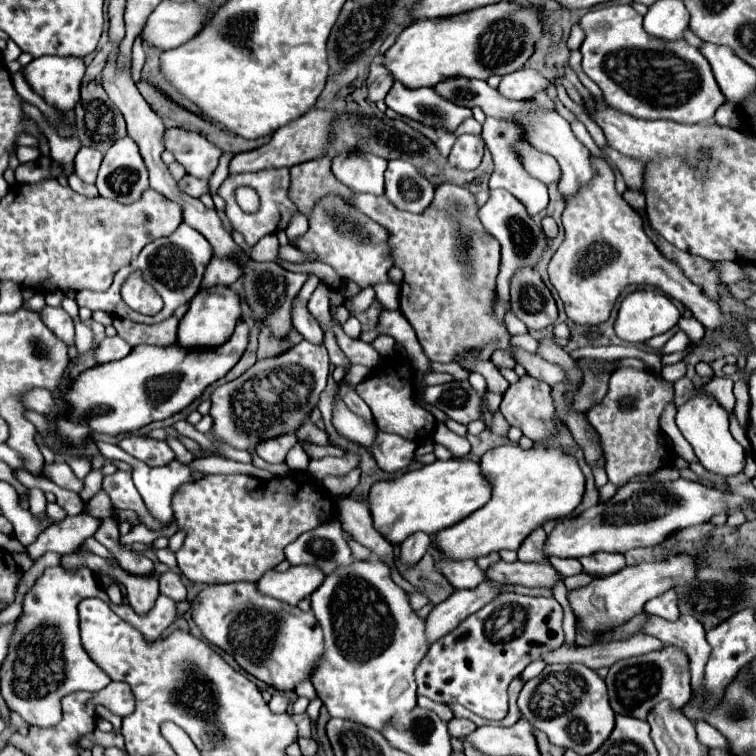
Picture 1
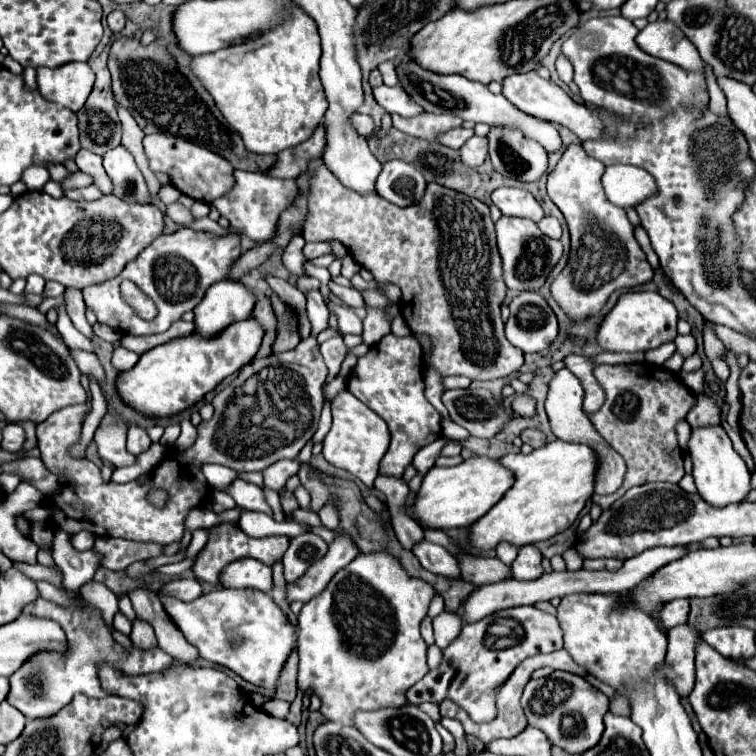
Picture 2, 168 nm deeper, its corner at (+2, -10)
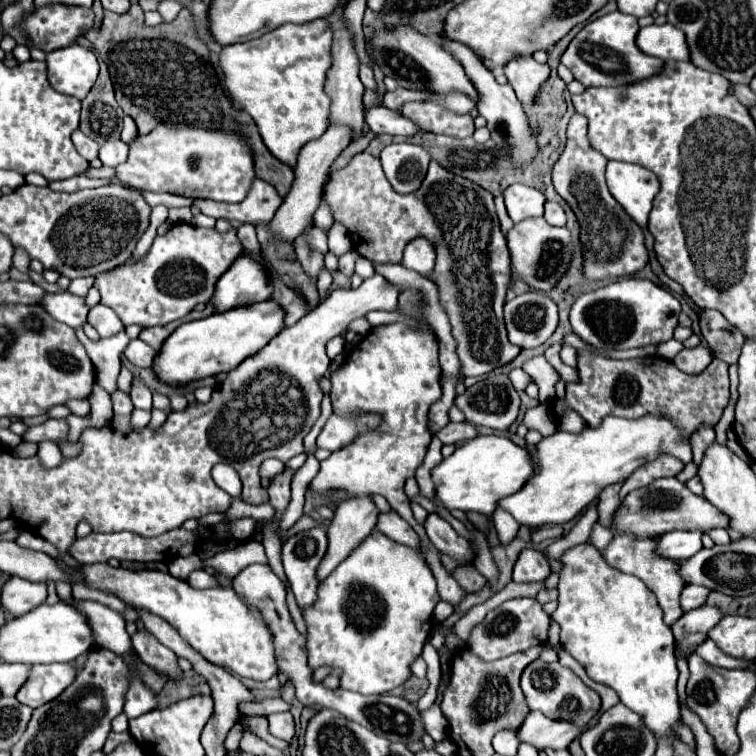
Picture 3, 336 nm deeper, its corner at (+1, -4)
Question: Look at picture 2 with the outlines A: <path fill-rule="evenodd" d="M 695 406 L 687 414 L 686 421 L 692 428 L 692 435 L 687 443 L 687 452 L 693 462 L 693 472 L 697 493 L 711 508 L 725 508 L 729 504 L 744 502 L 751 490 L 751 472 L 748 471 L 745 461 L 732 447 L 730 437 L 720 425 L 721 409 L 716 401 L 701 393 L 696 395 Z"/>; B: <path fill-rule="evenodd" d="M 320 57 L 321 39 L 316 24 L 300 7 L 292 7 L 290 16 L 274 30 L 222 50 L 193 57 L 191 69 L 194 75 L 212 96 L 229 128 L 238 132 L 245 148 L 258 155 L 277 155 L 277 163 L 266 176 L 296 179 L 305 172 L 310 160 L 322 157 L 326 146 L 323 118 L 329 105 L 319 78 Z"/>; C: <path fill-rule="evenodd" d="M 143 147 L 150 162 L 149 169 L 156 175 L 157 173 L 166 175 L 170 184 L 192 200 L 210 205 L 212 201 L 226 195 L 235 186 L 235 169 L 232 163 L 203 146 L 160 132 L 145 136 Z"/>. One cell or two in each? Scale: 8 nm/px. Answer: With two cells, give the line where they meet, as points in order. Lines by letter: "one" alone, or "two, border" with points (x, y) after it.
A: two, border (719, 425), (695, 427), (692, 429)
B: two, border (322, 125), (301, 142), (287, 147), (276, 154)
C: one

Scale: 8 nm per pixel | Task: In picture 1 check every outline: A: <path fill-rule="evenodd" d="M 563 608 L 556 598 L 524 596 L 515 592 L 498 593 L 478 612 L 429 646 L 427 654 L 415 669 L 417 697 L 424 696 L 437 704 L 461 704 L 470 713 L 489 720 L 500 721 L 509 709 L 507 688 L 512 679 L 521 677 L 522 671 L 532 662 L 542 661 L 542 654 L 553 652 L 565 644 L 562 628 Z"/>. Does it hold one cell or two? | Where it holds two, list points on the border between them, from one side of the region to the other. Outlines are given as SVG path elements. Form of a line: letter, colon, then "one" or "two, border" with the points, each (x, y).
A: one

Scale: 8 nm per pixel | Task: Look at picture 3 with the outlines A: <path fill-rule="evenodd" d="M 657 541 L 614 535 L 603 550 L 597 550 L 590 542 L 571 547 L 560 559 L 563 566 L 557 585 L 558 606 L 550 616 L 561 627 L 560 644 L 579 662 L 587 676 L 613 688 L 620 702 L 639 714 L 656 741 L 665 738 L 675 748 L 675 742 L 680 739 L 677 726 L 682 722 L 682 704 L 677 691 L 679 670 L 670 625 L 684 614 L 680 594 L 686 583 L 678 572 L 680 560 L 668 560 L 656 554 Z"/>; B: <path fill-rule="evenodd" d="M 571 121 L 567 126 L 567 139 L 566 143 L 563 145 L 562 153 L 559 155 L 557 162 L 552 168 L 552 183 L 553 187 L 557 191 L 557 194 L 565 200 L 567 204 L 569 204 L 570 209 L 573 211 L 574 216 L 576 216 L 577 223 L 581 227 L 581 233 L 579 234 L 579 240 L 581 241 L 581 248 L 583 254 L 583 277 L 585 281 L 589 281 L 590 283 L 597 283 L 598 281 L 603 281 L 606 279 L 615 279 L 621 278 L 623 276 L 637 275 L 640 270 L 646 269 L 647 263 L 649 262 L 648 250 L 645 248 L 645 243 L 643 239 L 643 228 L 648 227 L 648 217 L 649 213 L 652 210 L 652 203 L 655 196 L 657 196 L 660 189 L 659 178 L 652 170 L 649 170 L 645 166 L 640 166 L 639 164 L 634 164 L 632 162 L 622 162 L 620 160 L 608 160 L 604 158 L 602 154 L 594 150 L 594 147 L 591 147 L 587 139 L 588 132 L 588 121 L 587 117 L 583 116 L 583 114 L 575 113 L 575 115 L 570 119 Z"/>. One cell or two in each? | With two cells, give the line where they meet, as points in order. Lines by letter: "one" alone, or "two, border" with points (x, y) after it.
A: two, border (600, 550), (600, 555), (610, 565), (641, 580), (656, 598), (664, 621), (669, 625)
B: two, border (608, 160), (605, 167), (605, 183), (608, 191), (624, 211), (642, 228)

